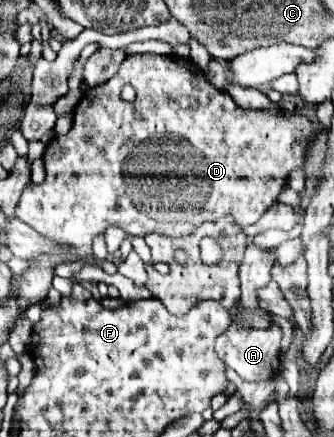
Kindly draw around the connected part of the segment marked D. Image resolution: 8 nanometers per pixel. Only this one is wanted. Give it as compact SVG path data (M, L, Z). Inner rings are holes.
M153 53L129 55L121 63L119 73L101 85L101 93L93 89L83 93L73 111L71 131L49 141L43 155L47 177L41 185L23 189L17 217L47 239L71 245L71 257L75 259L91 255L91 239L109 225L117 225L133 237L145 237L149 233L187 237L205 221L233 217L235 225L243 229L253 225L261 213L277 201L289 173L297 167L303 169L307 139L315 133L317 125L303 115L273 115L267 111L241 109L226 92L215 89L205 79L205 73L189 59ZM125 83L133 85L137 91L133 103L125 103L119 97ZM159 145L171 147L173 151L155 153L155 147ZM157 173L179 173L183 177L157 177Z

